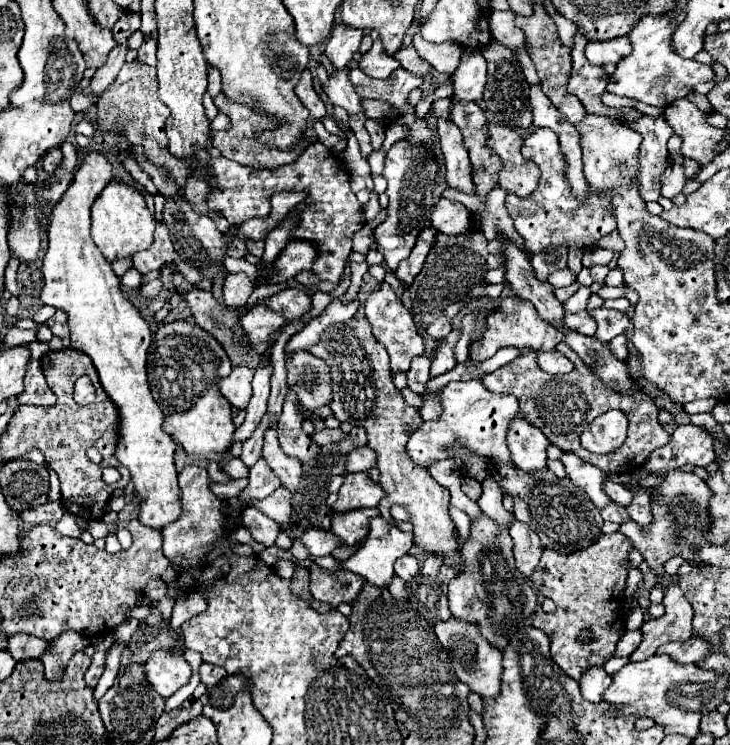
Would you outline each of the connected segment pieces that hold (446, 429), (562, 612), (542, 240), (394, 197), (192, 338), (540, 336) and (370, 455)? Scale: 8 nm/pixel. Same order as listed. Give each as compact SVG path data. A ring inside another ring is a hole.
M481 380L469 382L449 382L437 392L437 402L441 404L441 416L435 420L423 420L421 426L409 432L407 454L411 460L423 468L433 466L441 460L453 460L457 444L463 442L467 452L473 452L491 462L511 464L511 452L507 448L509 424L515 418L519 404L511 394L491 394L485 390Z
M615 532L601 536L599 542L575 554L545 550L535 574L531 576L533 588L557 604L557 612L553 614L537 610L533 626L549 636L553 660L575 682L579 682L589 668L603 666L609 658L613 658L615 646L625 632L625 616L621 614L621 608L625 606L623 588L633 548L635 546L627 536Z
M537 128L523 140L521 154L541 168L539 186L527 198L507 194L505 208L513 218L517 234L525 242L527 254L539 254L549 246L565 246L577 250L591 248L599 242L601 236L615 230L615 220L607 212L607 198L595 198L595 194L589 194L589 204L583 206L571 194L571 184L563 174L563 154L553 130Z
M395 142L385 158L385 170L383 178L387 180L387 196L389 196L389 216L383 224L375 228L375 240L377 250L385 256L385 262L389 270L398 268L399 262L411 254L419 232L429 224L431 206L433 206L433 190L437 178L437 166L423 154L423 150L411 150L409 146L403 146L403 142Z
M175 320L169 324L161 324L153 336L151 350L147 354L147 374L149 386L155 402L161 406L165 422L163 430L187 452L187 456L195 458L199 464L207 466L209 480L227 484L231 478L221 468L225 454L229 452L235 424L233 424L233 408L231 404L219 394L219 378L231 372L231 362L211 338L199 326L191 326L185 320ZM195 388L205 388L195 392Z
M507 296L507 298L499 298L495 304L495 310L489 314L487 318L487 330L481 334L479 340L471 342L469 346L469 354L471 360L475 362L483 362L487 358L491 358L499 348L503 346L515 346L515 348L531 348L539 354L539 366L541 370L549 372L549 374L567 374L573 370L573 364L563 356L563 354L553 354L555 346L561 342L561 334L559 330L555 330L551 324L543 322L537 314L535 308L531 306L531 302L519 298L519 296Z
M367 444L353 448L345 454L345 470L347 472L365 472L375 466L375 452Z

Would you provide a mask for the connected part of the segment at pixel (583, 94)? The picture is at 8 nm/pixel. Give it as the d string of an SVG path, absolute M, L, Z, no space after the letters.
M581 34L575 36L575 48L571 52L573 58L573 74L567 84L567 92L575 94L585 110L589 114L603 114L603 116L613 116L623 120L625 124L633 124L643 114L637 108L609 108L601 102L601 96L605 92L609 76L603 72L601 66L591 66L585 58L585 44L587 38L581 38Z

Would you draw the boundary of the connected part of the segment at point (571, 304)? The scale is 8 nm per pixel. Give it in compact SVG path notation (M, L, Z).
M581 286L567 302L563 302L563 308L571 314L577 314L577 312L583 312L585 306L587 306L587 300L591 296L591 290L587 286Z

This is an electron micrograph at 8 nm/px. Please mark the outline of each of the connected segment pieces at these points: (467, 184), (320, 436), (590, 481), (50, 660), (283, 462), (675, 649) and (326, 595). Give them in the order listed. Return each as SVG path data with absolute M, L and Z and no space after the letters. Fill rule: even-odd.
M437 118L435 128L437 128L437 138L439 138L439 148L445 160L447 184L465 194L475 194L475 186L471 180L471 162L463 146L459 128L453 122L447 122L441 118Z
M323 428L321 432L313 432L313 434L311 434L311 438L313 438L313 442L315 442L315 444L319 444L319 446L329 446L329 444L343 442L343 440L347 440L349 436L347 436L341 428L337 428L337 430Z
M565 452L561 456L561 462L565 464L565 470L567 470L571 482L575 486L579 486L599 510L603 510L605 506L611 504L611 498L605 494L605 488L603 488L605 480L607 480L607 474L603 470L583 462L581 458L575 458L575 454L571 454L571 452Z
M73 630L67 634L61 634L53 644L49 644L51 650L41 658L45 666L45 680L59 682L65 674L65 666L71 660L71 656L85 648L85 638Z
M275 426L265 434L265 444L263 444L263 454L261 456L267 460L271 470L279 476L281 484L289 492L297 492L299 490L299 482L303 478L303 466L301 466L299 460L287 458L283 454L283 450L279 448L279 442L277 442Z
M691 634L689 640L685 640L685 642L663 644L657 650L657 654L669 654L679 664L689 664L689 662L695 664L695 662L701 662L703 658L707 658L711 654L711 642L703 636Z
M319 564L309 566L311 596L333 608L347 602L351 604L363 590L365 580L349 570L325 570Z

